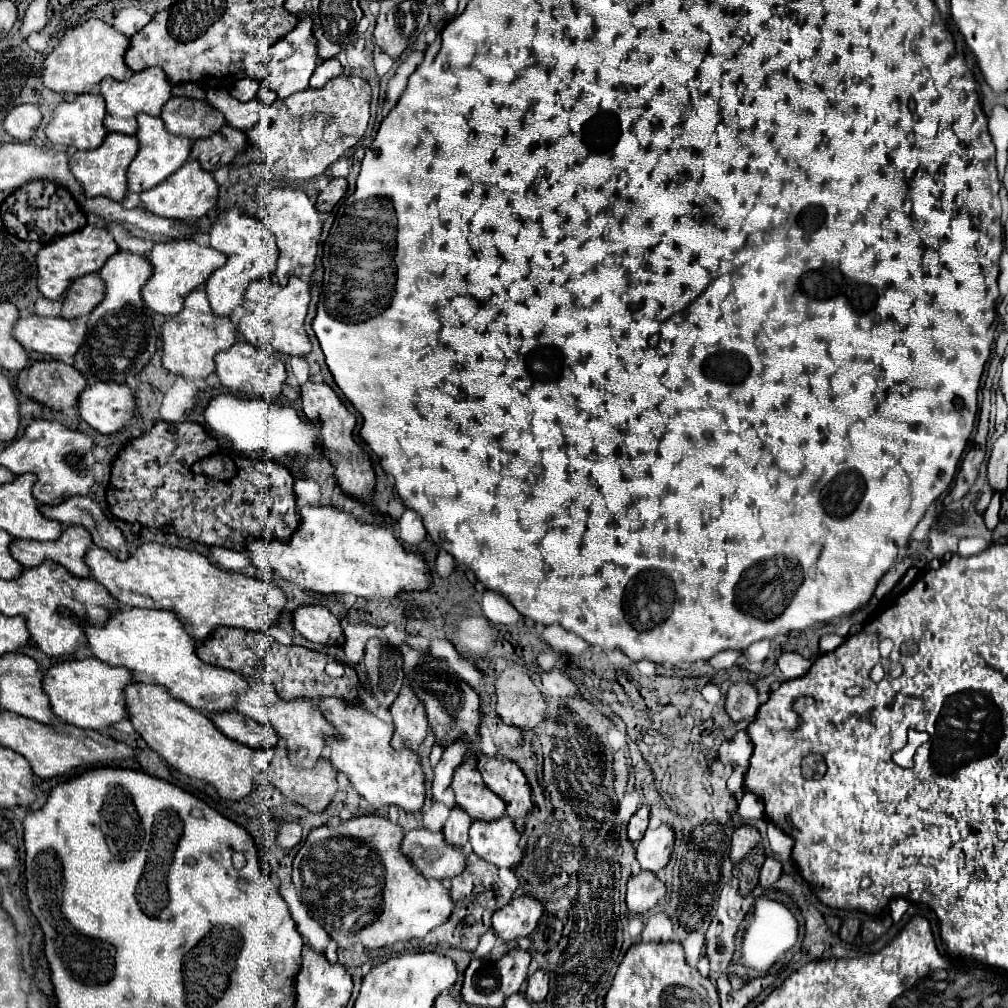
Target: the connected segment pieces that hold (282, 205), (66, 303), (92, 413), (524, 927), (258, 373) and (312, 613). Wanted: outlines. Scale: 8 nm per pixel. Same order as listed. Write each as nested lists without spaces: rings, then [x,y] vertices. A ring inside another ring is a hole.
[[[274,188],[268,192],[266,198],[262,198],[262,202],[256,210],[256,218],[262,220],[276,238],[276,244],[280,250],[276,276],[278,276],[280,284],[288,282],[290,276],[308,280],[316,268],[318,242],[320,242],[320,234],[322,234],[322,220],[320,220],[316,206],[310,202],[310,198],[302,190]]]
[[[86,274],[78,278],[68,294],[62,300],[62,316],[64,318],[78,318],[86,316],[96,308],[104,298],[104,284],[98,274]]]
[[[96,382],[80,394],[80,416],[94,430],[112,434],[122,430],[136,414],[136,394],[128,384]]]
[[[522,894],[518,898],[512,898],[498,912],[494,912],[492,930],[504,942],[514,942],[516,938],[530,936],[538,926],[542,914],[544,914],[542,902],[528,894]]]
[[[236,342],[230,350],[216,356],[216,376],[220,384],[230,388],[232,392],[242,392],[248,394],[249,398],[258,396],[270,401],[282,394],[282,386],[286,382],[286,368],[274,354],[262,352],[248,342]]]
[[[300,606],[292,620],[294,628],[310,642],[324,646],[344,646],[346,642],[340,620],[326,606]]]

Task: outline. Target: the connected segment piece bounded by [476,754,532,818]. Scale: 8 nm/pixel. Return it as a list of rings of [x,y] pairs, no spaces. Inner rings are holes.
[[[484,754],[476,756],[476,766],[486,786],[506,802],[506,814],[526,818],[532,810],[532,790],[522,770],[510,760],[498,760]]]

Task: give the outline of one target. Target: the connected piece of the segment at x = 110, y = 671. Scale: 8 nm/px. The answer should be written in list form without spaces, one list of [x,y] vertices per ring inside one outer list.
[[[98,658],[62,662],[44,674],[44,690],[50,698],[52,712],[68,724],[74,724],[78,728],[90,728],[90,730],[110,728],[116,722],[128,718],[124,690],[128,684],[136,684],[136,682],[138,680],[130,670],[108,666]]]

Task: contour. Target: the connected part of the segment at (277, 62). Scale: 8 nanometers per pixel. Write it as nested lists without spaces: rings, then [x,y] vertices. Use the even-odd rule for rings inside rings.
[[[300,16],[298,26],[268,50],[268,70],[270,70],[268,86],[278,94],[278,98],[288,98],[290,94],[308,88],[308,80],[316,66],[318,56],[316,56],[316,40],[310,28],[310,18]]]

